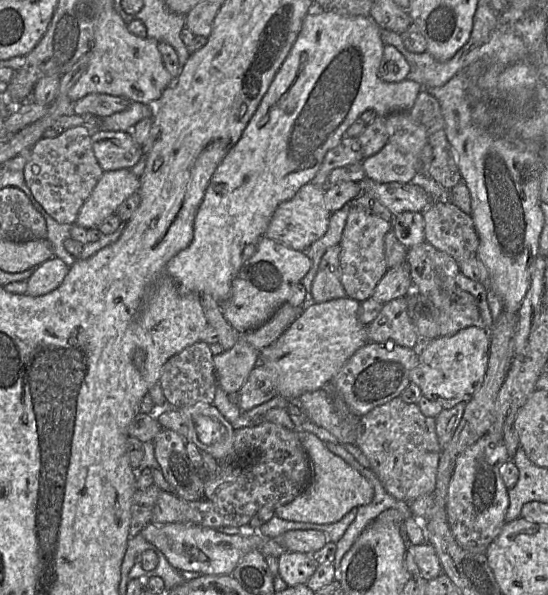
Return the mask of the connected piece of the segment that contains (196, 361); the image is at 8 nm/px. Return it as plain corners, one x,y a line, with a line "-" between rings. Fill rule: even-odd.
199,341
172,356
163,366
159,385
166,401
176,409
197,403
212,404
218,385
210,346

